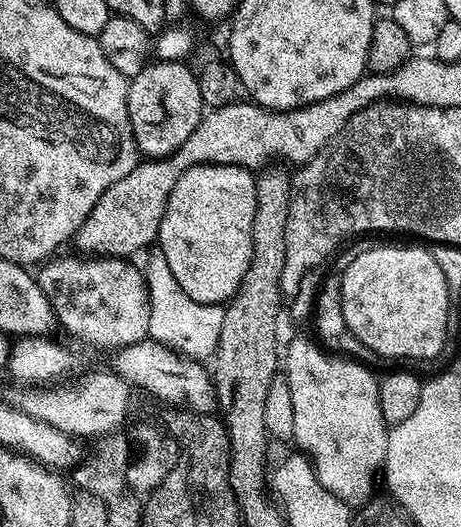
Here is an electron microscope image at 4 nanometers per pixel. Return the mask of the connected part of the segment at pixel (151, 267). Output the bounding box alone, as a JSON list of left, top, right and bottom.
[143,251,225,358]

